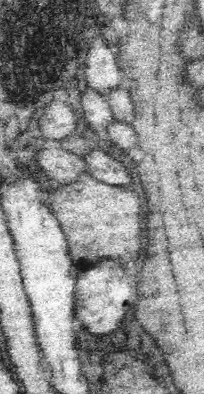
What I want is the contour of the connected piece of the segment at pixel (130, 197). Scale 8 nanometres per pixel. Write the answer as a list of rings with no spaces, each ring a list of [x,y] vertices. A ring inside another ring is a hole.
[[[84,171],[76,182],[52,190],[48,206],[54,213],[66,240],[69,254],[78,268],[85,269],[101,258],[112,258],[120,264],[134,260],[142,250],[142,218],[144,202],[136,190],[124,186],[112,186],[98,181]]]

